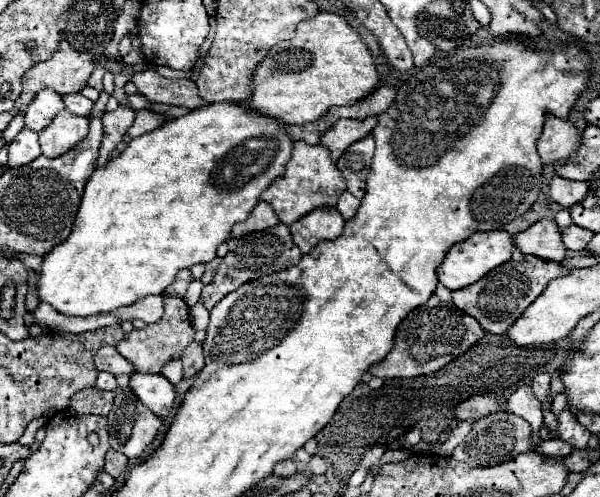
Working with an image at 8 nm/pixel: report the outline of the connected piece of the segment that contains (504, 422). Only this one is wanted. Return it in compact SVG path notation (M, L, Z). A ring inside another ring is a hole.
M497 411L497 413L491 413L483 419L477 419L471 433L463 439L461 445L455 447L451 457L467 463L471 467L489 467L489 465L499 465L503 461L511 461L519 453L527 453L531 449L533 449L533 445L531 445L529 423L519 415Z

